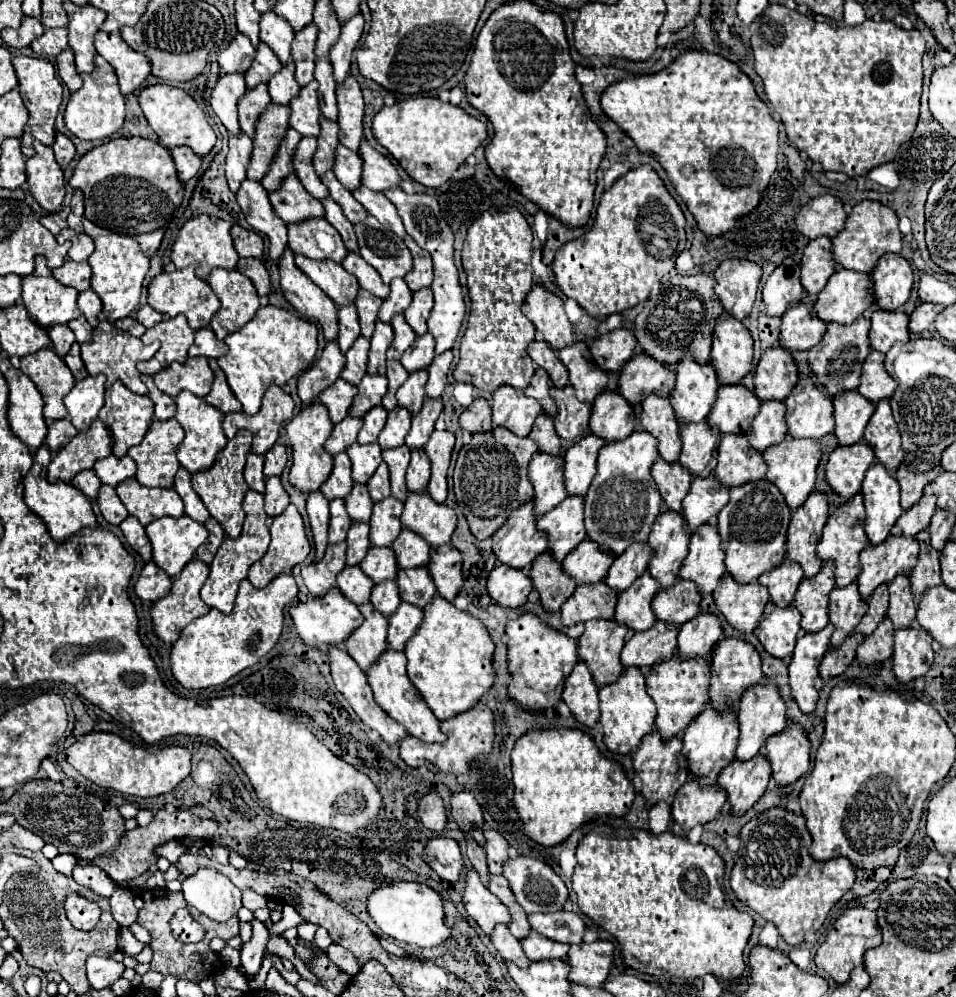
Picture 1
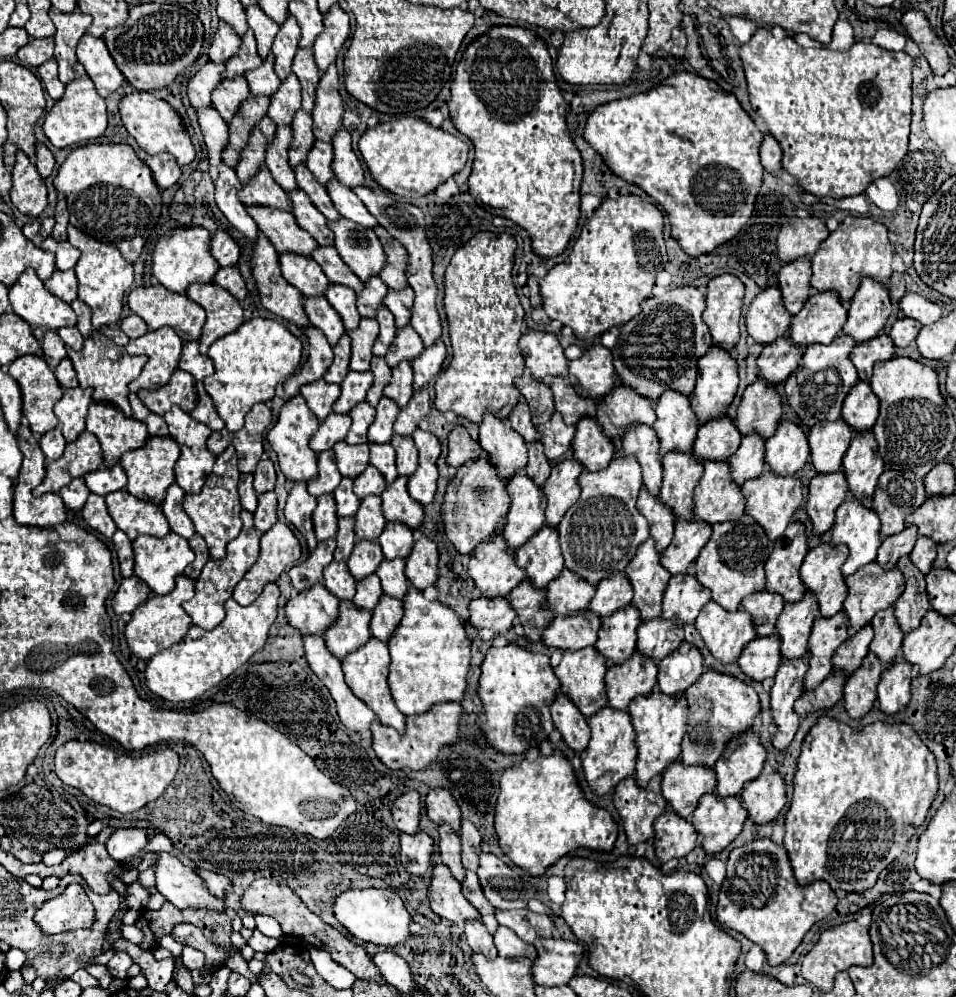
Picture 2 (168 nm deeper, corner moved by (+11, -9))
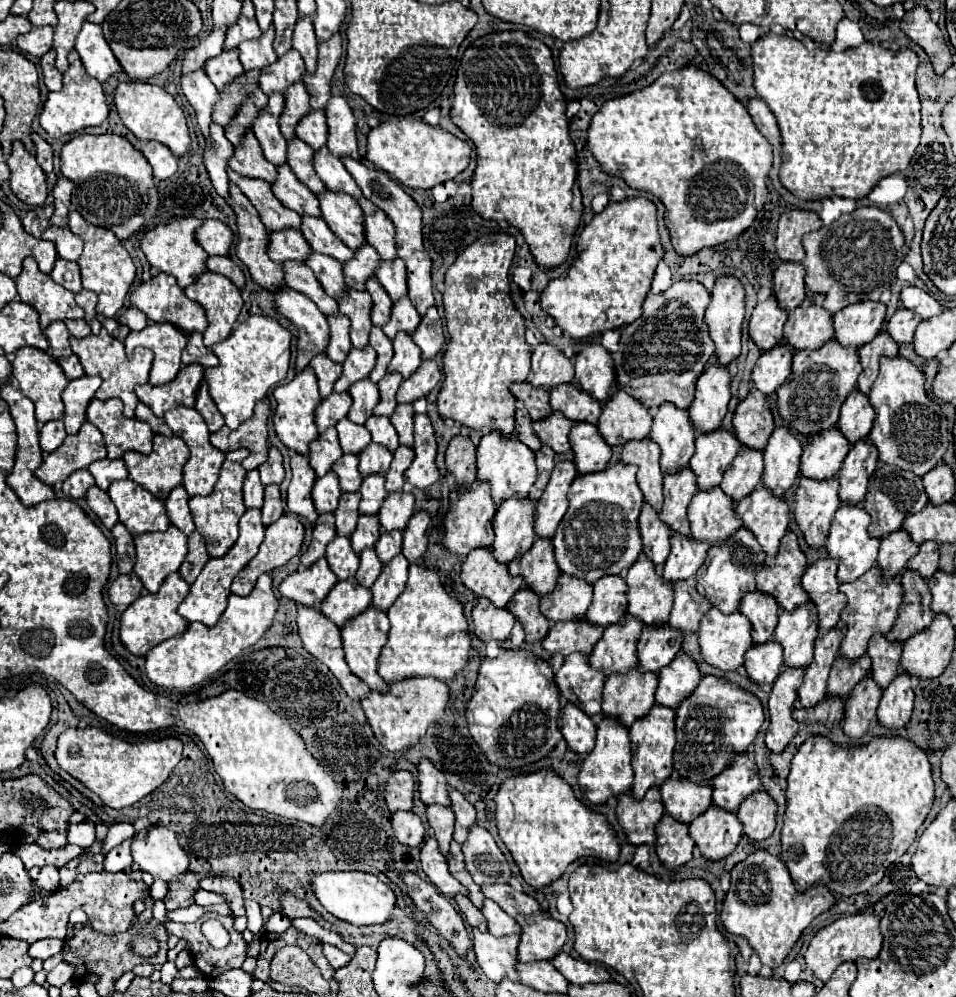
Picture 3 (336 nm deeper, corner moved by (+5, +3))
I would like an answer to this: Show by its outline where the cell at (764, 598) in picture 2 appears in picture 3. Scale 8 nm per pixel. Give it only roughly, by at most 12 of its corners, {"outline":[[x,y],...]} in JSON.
{"outline":[[759,591],[741,599],[739,611],[753,627],[753,645],[771,641],[779,605]]}

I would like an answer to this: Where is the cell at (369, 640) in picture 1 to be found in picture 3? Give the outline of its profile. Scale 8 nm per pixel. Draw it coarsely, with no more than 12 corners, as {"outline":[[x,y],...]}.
{"outline":[[355,577],[337,581],[321,613],[335,625],[371,605]]}

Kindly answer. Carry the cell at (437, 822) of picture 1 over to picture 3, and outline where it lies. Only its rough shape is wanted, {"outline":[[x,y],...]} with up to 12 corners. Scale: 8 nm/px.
{"outline":[[397,771],[385,781],[391,813],[413,809],[415,777]]}

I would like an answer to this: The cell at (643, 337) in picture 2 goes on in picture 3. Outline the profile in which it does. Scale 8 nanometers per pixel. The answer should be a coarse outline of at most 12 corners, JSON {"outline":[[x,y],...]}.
{"outline":[[709,291],[649,293],[621,331],[617,387],[687,409],[713,355]]}

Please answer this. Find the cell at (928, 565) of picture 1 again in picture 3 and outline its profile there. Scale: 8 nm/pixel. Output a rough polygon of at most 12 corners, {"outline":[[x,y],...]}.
{"outline":[[905,569],[903,601],[887,641],[903,643],[933,621],[931,593]]}

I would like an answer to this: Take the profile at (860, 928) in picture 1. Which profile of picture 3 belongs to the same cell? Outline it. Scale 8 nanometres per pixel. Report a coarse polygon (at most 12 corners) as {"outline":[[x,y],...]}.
{"outline":[[847,915],[823,927],[805,951],[817,979],[845,961],[875,959],[879,917]]}

